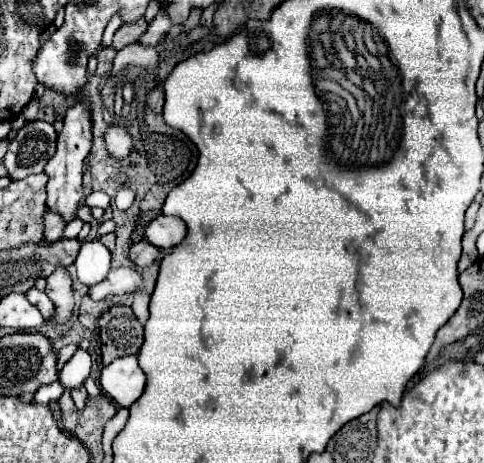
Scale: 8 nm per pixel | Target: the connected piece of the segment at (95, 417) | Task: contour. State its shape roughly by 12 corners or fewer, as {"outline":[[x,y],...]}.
{"outline":[[106,395],[80,411],[60,397],[62,425],[86,447],[102,447],[104,423],[116,415]]}

